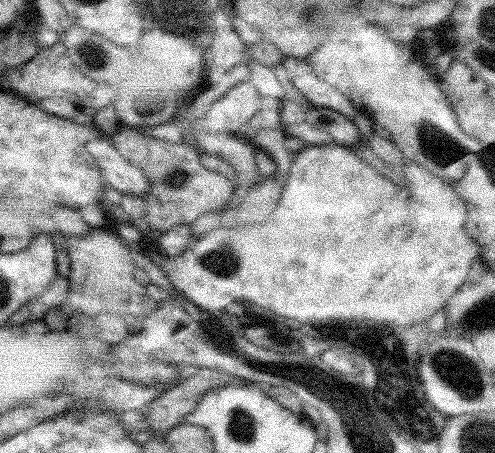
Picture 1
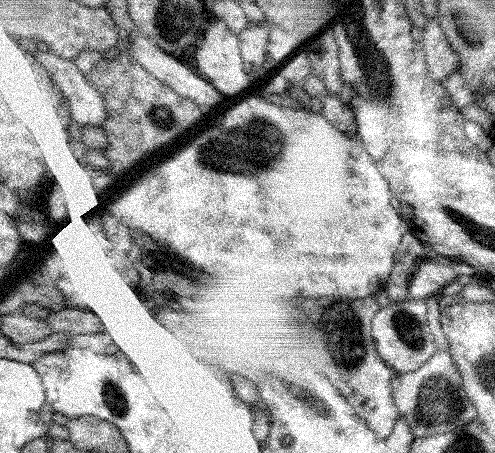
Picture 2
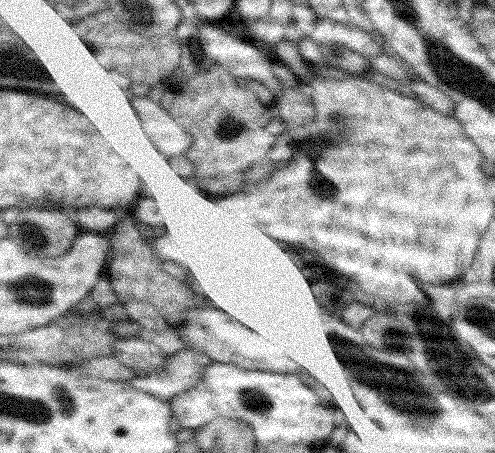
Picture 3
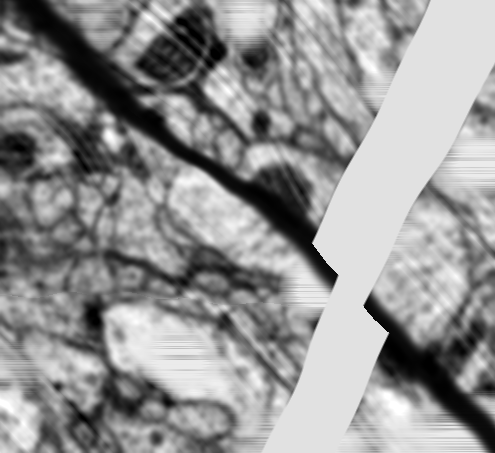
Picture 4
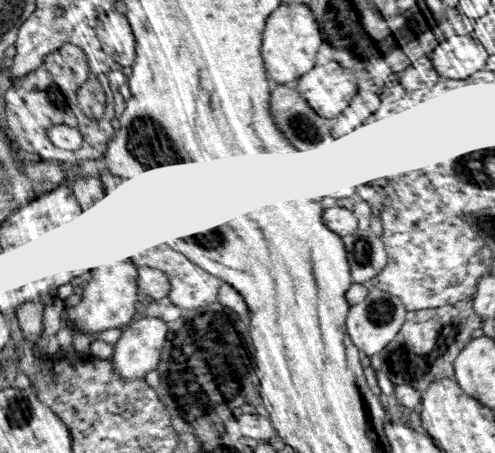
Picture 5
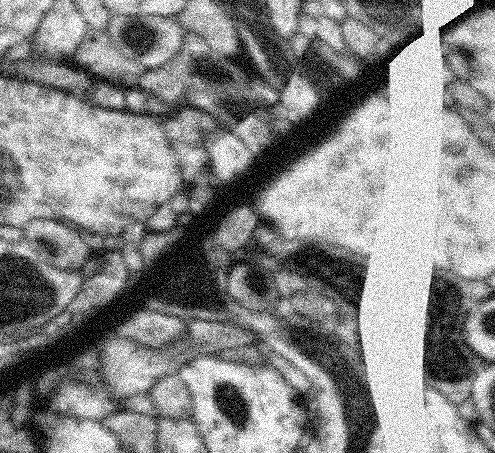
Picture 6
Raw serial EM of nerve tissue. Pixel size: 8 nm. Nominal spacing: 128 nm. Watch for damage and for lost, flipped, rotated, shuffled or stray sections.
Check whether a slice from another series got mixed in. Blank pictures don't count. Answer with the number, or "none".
5

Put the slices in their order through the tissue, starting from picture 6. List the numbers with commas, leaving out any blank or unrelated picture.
6, 1, 3, 2, 4

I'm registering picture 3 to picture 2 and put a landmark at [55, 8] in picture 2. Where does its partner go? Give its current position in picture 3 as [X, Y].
[125, 42]

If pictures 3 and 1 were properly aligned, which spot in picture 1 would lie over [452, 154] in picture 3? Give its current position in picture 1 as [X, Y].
[446, 213]

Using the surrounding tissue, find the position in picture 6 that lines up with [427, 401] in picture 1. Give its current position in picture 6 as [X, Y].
[476, 348]

